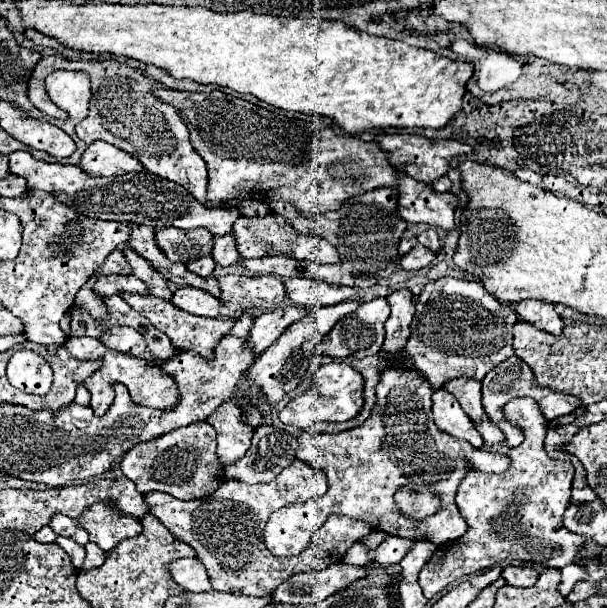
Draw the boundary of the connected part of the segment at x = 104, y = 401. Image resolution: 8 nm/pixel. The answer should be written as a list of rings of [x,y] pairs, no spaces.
[[[90,339],[90,349],[86,349],[86,357],[90,361],[102,361],[102,367],[96,369],[86,381],[84,387],[90,391],[92,395],[92,403],[90,407],[94,409],[96,415],[104,415],[106,409],[110,407],[112,401],[112,393],[114,393],[114,385],[122,383],[128,387],[130,397],[134,403],[146,405],[146,407],[156,407],[156,409],[170,409],[176,401],[178,401],[178,389],[172,381],[172,377],[168,377],[166,373],[160,371],[158,365],[148,365],[144,359],[136,359],[118,351],[112,351],[108,347],[104,347],[104,343]]]

